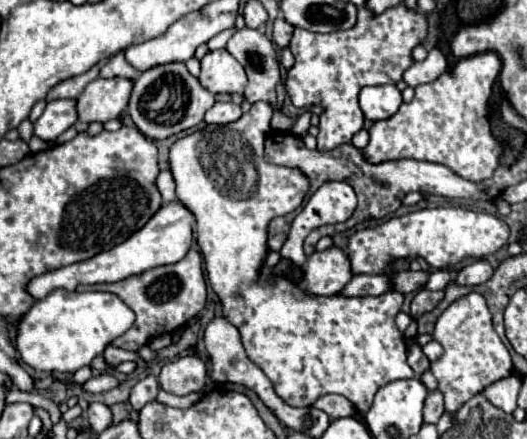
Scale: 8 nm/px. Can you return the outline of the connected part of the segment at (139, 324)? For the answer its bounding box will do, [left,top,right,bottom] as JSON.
[76,249,206,351]

